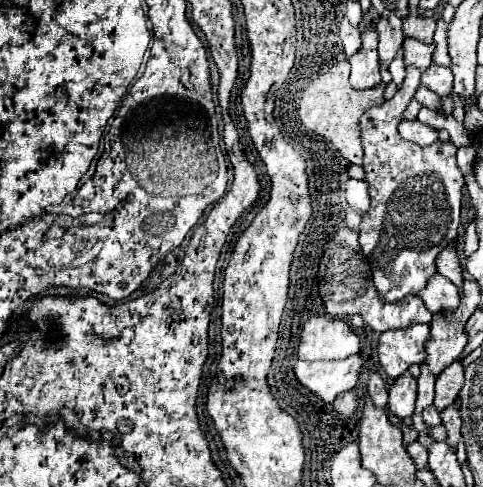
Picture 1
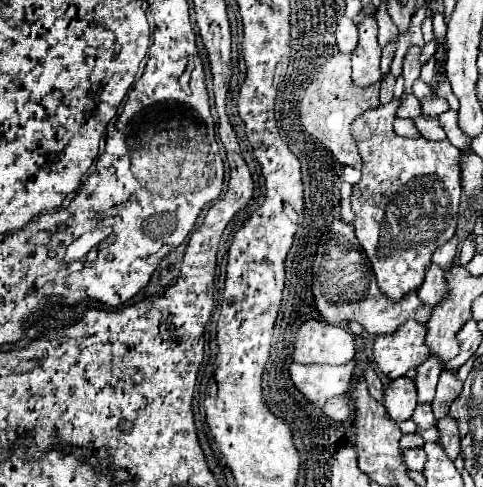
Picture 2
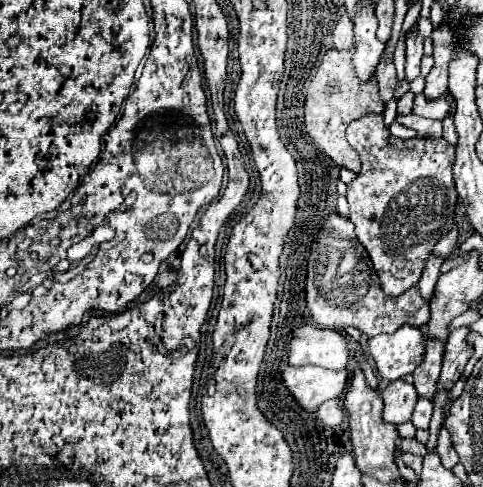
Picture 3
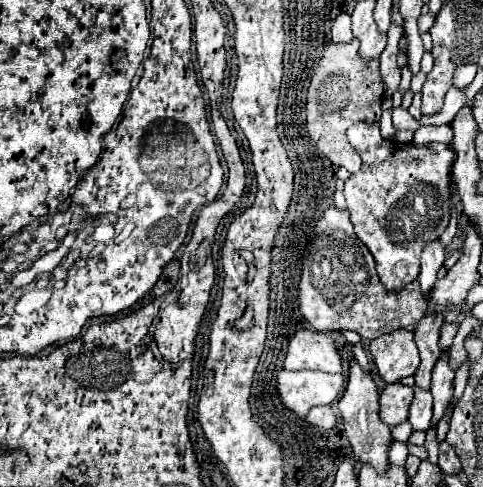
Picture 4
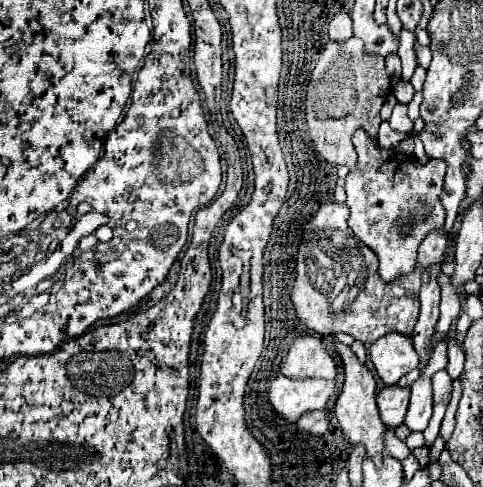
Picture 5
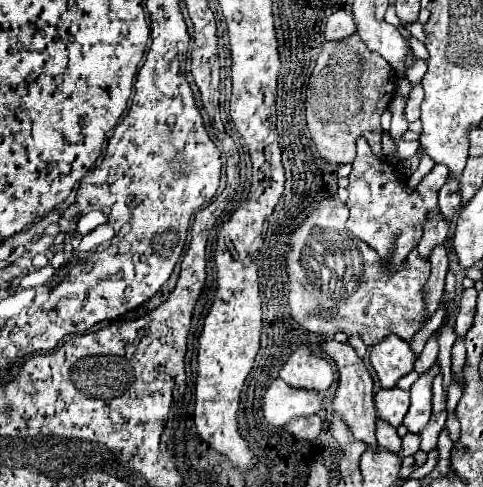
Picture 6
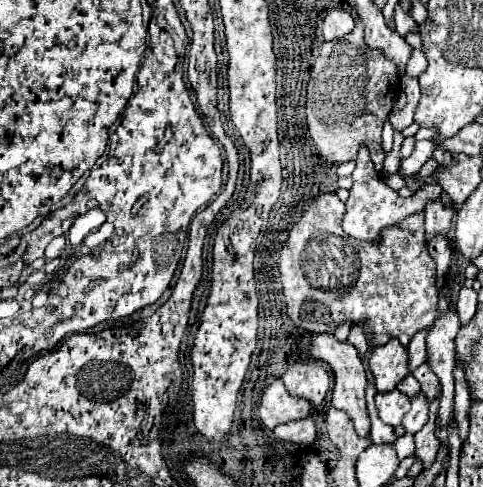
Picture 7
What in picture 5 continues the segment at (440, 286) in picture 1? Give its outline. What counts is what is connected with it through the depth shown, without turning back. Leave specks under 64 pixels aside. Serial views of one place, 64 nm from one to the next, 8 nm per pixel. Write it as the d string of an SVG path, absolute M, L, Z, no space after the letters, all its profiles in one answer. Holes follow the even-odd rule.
M434 230L430 232L420 248L418 248L418 262L422 264L422 282L428 282L428 276L432 272L432 264L444 262L444 250L446 250L446 232Z

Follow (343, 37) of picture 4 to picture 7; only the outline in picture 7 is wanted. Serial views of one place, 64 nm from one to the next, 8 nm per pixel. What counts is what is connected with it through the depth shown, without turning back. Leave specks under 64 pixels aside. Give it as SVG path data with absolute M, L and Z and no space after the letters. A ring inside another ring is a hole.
M332 10L324 20L324 38L334 40L346 36L354 28L354 18L344 10Z

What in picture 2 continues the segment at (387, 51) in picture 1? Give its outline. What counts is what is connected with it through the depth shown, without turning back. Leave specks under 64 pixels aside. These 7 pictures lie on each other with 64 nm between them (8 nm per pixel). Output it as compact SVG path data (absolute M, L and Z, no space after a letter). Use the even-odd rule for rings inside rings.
M384 2L380 6L380 12L376 12L376 20L378 20L378 44L380 44L380 48L384 48L388 42L396 42L400 32L396 28L396 24L392 22L390 14L386 12Z

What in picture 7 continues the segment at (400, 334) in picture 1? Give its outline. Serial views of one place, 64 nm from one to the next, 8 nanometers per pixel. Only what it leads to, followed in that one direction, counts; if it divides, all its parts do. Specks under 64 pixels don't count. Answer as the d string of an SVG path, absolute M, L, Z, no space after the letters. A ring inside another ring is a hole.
M398 340L376 346L370 356L370 368L376 378L378 392L394 390L396 384L408 374L408 350Z

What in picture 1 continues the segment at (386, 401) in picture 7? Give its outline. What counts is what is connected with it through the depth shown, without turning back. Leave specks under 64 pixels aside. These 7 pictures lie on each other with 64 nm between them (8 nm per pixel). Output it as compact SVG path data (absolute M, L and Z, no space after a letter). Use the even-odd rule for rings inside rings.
M404 372L402 376L398 376L392 382L388 394L390 394L388 408L394 416L398 418L412 416L414 402L416 402L416 378L410 372Z

